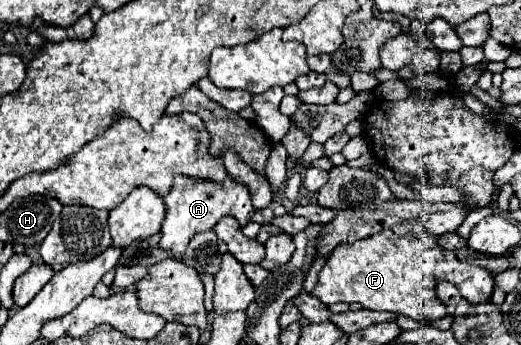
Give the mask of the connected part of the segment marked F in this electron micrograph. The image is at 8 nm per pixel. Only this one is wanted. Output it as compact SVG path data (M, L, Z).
M389 229L355 241L353 245L343 243L335 247L319 273L315 289L317 297L325 305L333 305L339 301L357 301L365 309L393 311L421 323L431 323L445 317L443 303L435 295L437 281L455 283L461 297L465 297L473 305L489 301L493 291L493 279L487 269L461 263L453 251L441 249L433 235L423 235L423 239L411 239L397 237Z

